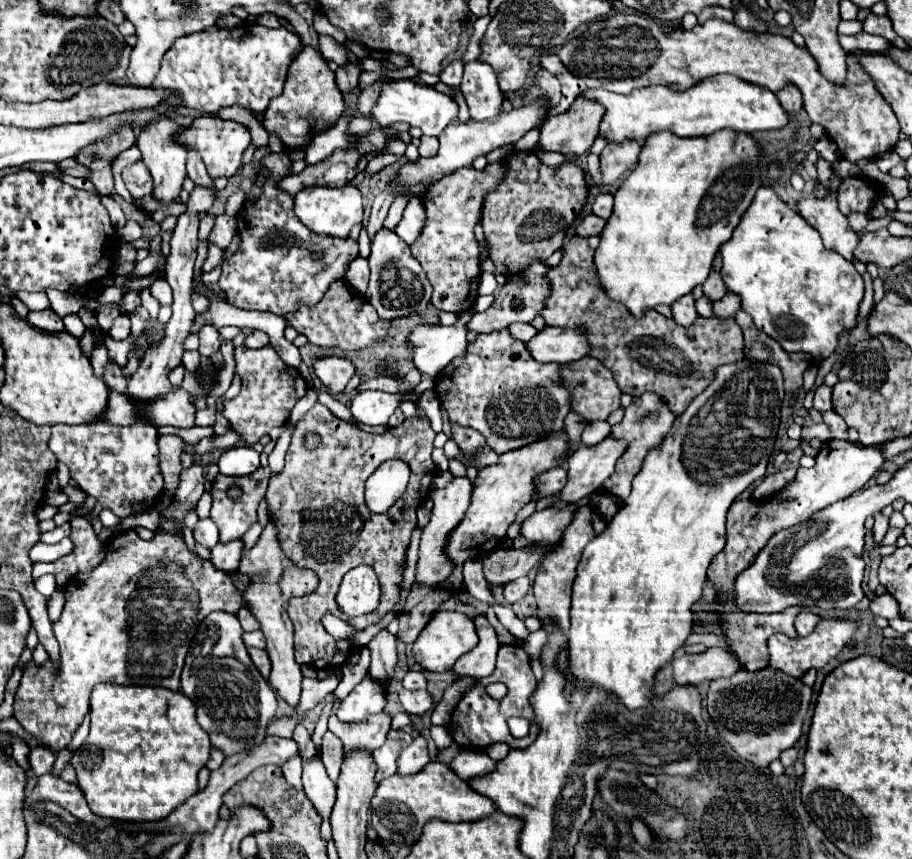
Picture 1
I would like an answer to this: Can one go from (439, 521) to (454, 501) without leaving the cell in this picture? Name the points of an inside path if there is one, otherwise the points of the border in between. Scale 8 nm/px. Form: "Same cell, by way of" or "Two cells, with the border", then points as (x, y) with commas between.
Same cell, by way of (448, 511)

